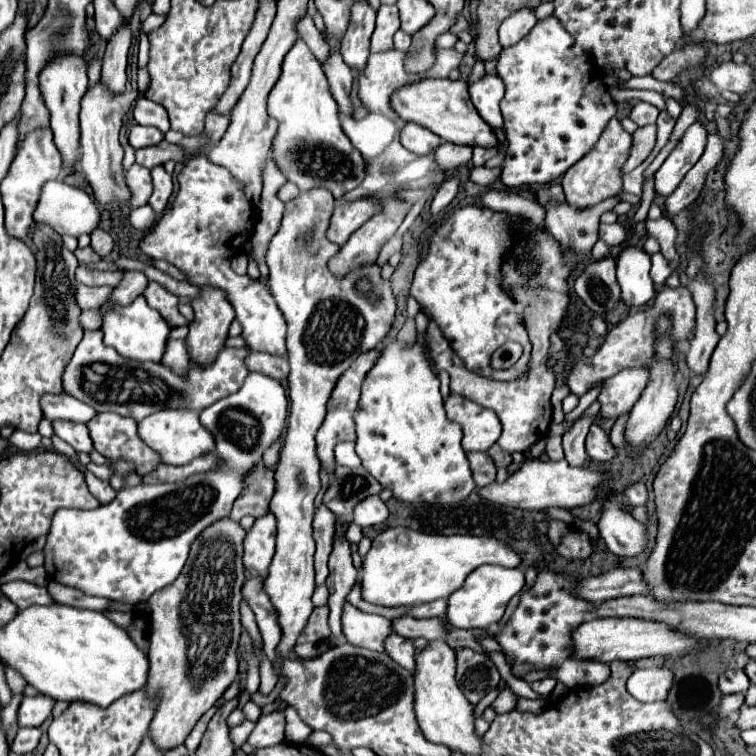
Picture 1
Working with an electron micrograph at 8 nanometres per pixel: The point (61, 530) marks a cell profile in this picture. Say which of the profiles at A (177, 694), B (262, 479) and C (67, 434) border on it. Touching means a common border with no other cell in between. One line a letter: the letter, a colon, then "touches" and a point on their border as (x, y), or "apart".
A: touches (186, 558)
B: touches (243, 486)
C: apart

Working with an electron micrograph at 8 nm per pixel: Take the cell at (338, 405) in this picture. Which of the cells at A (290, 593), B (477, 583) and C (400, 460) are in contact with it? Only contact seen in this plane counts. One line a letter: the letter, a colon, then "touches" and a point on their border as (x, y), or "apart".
A: touches (326, 404)
B: apart
C: touches (359, 397)

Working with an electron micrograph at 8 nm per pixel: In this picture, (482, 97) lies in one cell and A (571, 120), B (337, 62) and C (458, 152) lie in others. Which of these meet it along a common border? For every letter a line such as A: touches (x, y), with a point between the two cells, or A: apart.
A: touches (502, 98)
B: apart
C: apart

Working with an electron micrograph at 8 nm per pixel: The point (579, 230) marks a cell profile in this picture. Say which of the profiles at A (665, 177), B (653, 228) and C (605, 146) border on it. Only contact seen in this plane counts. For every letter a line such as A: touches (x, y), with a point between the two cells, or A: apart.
A: apart
B: apart
C: touches (589, 206)

